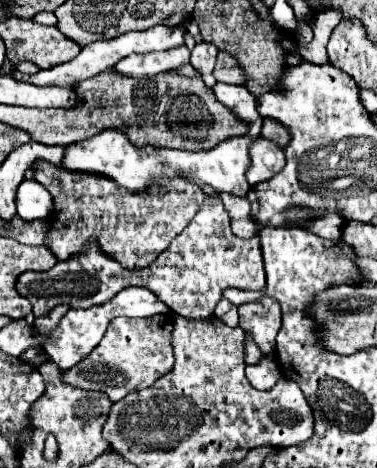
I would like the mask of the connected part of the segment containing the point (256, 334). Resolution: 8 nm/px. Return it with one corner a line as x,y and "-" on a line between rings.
261,296
255,302
239,306
239,326
251,332
255,344
265,352
275,352
275,336
281,328
281,308
271,296

